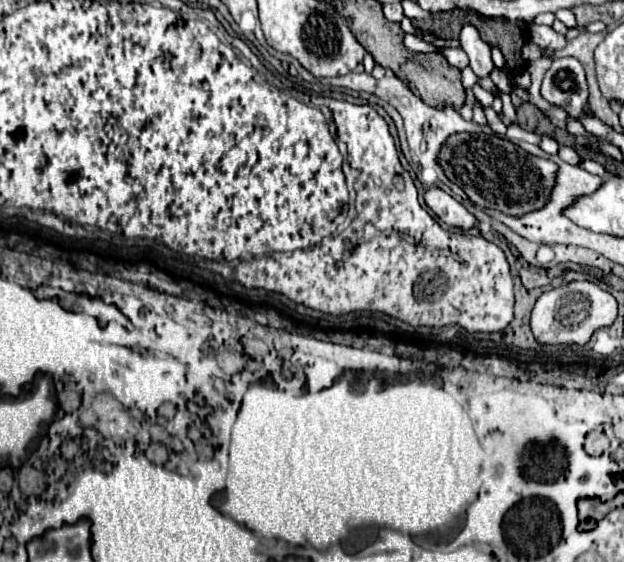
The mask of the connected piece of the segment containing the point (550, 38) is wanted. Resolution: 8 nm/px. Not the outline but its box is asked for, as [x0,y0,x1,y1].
[531,26,567,50]

